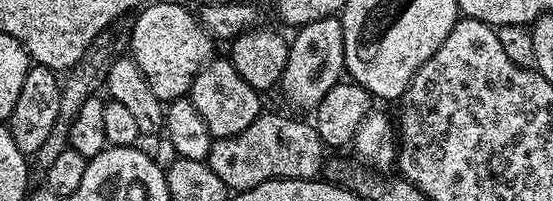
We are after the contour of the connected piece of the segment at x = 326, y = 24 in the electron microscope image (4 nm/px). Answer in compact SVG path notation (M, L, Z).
M339 16L333 17L325 17L324 19L313 20L312 23L308 23L306 25L299 26L299 29L295 32L297 33L295 37L291 38L290 41L290 51L288 55L288 63L286 64L284 75L282 76L280 82L280 90L282 89L282 93L284 95L285 101L294 109L300 109L302 111L312 111L319 105L319 103L324 99L324 95L332 89L338 82L341 82L343 75L345 74L345 66L346 60L344 59L344 33L343 33L343 25L342 20Z

